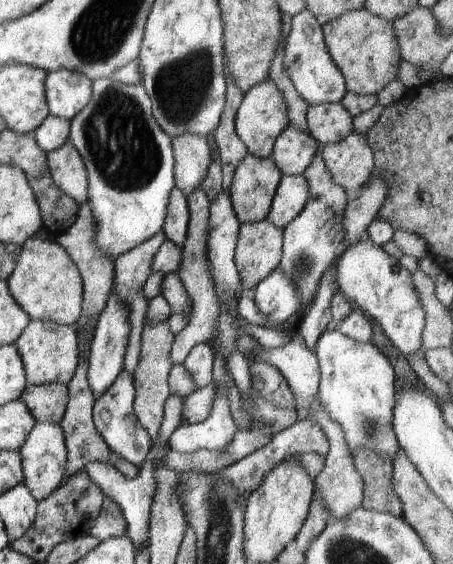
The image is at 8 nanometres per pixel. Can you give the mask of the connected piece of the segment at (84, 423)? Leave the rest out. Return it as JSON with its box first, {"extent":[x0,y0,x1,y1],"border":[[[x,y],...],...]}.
{"extent":[58,343,111,483],"border":[[[85,343],[78,344],[78,353],[80,361],[77,363],[77,368],[73,378],[68,382],[68,403],[61,422],[58,424],[63,431],[67,449],[67,460],[65,465],[65,476],[61,483],[65,483],[67,479],[75,474],[78,470],[91,461],[103,461],[107,463],[111,456],[111,450],[101,433],[96,429],[92,419],[92,408],[96,398],[93,396],[91,387],[89,386],[88,377],[88,358],[89,349]]]}

